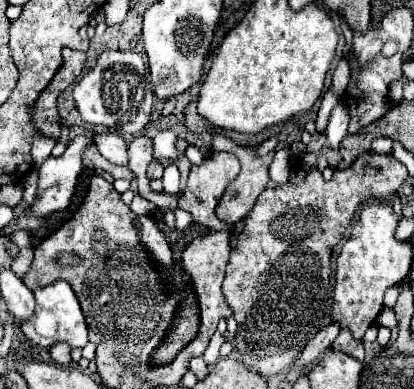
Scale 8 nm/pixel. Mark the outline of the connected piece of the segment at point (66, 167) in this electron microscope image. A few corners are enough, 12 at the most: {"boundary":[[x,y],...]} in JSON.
{"boundary":[[75,136],[63,156],[39,166],[37,218],[65,210],[85,168],[91,136]]}

